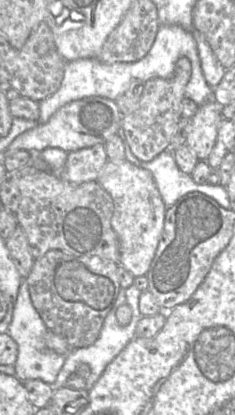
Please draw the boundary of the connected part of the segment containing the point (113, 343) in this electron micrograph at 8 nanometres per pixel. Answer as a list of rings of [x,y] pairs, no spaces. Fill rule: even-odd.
[[[134,284],[126,289],[125,301],[130,307],[132,312],[131,321],[128,325],[122,326],[118,323],[116,318],[116,312],[119,308],[113,308],[107,314],[103,326],[101,328],[98,339],[95,343],[89,347],[71,350],[66,356],[64,365],[59,371],[57,378],[53,384],[51,384],[53,392],[54,390],[66,387],[65,383],[69,376],[75,373],[78,364],[85,363],[90,367],[90,376],[86,379],[86,391],[90,391],[95,383],[98,381],[105,368],[113,361],[113,359],[127,346],[127,344],[136,337],[136,327],[140,319],[143,317],[139,311],[139,297],[141,291],[139,291]]]

